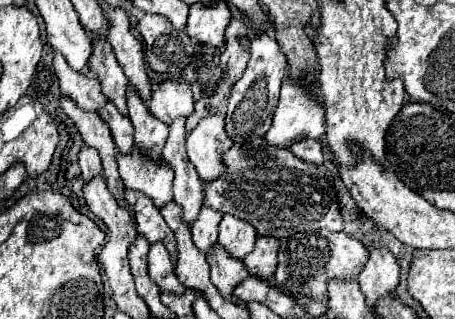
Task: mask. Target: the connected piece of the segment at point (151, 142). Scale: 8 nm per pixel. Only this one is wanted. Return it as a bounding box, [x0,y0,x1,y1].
[126,86,168,160]

